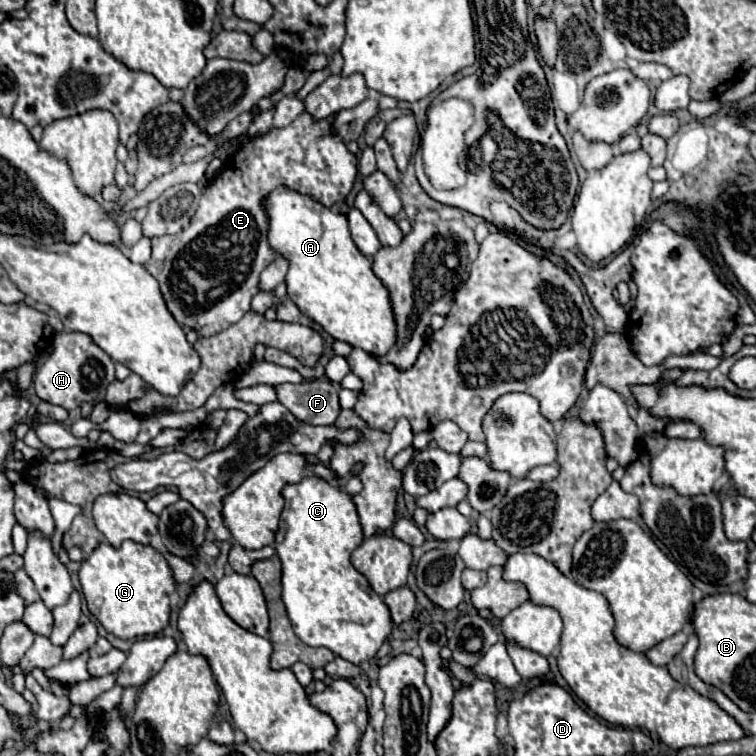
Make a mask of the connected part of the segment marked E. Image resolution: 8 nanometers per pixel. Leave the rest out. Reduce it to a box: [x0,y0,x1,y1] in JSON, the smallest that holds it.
[144,112,356,336]

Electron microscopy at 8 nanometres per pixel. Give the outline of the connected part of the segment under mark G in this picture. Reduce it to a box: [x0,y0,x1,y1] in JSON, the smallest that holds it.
[82,540,176,640]

